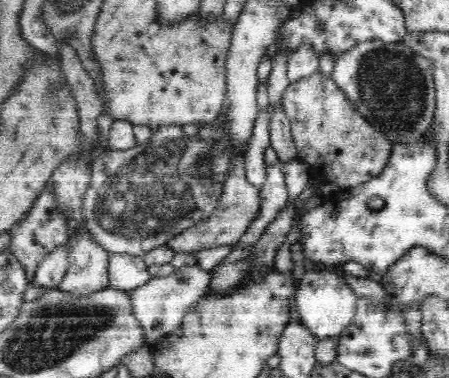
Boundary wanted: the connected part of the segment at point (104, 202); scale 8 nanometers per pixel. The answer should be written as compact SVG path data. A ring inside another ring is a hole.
M182 125L160 126L157 129L146 144L138 144L130 150L108 150L93 159L92 176L84 196L86 225L92 237L109 253L143 255L165 245L187 228L212 217L222 198L224 190L221 186L214 184L214 195L206 195L201 180L186 173L188 167L194 166L200 157L210 152L214 140L203 140L196 135L188 137Z

